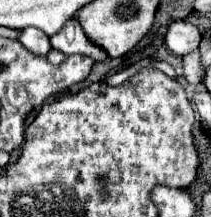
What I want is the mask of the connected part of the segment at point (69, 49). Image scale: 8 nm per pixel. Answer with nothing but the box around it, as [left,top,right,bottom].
[51,18,107,62]

